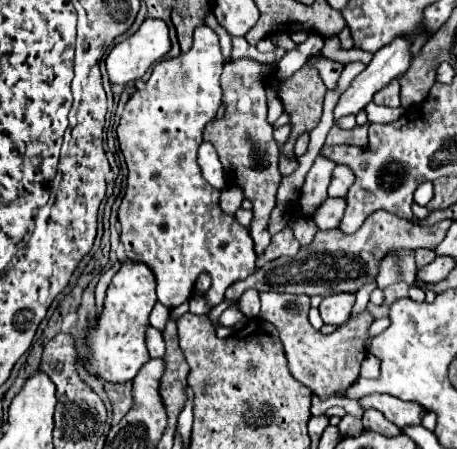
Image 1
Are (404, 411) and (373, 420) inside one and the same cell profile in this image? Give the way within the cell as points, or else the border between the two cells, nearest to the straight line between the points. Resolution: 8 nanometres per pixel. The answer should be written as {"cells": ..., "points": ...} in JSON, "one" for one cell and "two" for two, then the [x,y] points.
{"cells":"two","points":[[363,411],[371,411],[371,409],[374,409],[375,411],[381,412],[388,420],[390,420],[391,423],[394,423],[397,427],[399,427]]}

